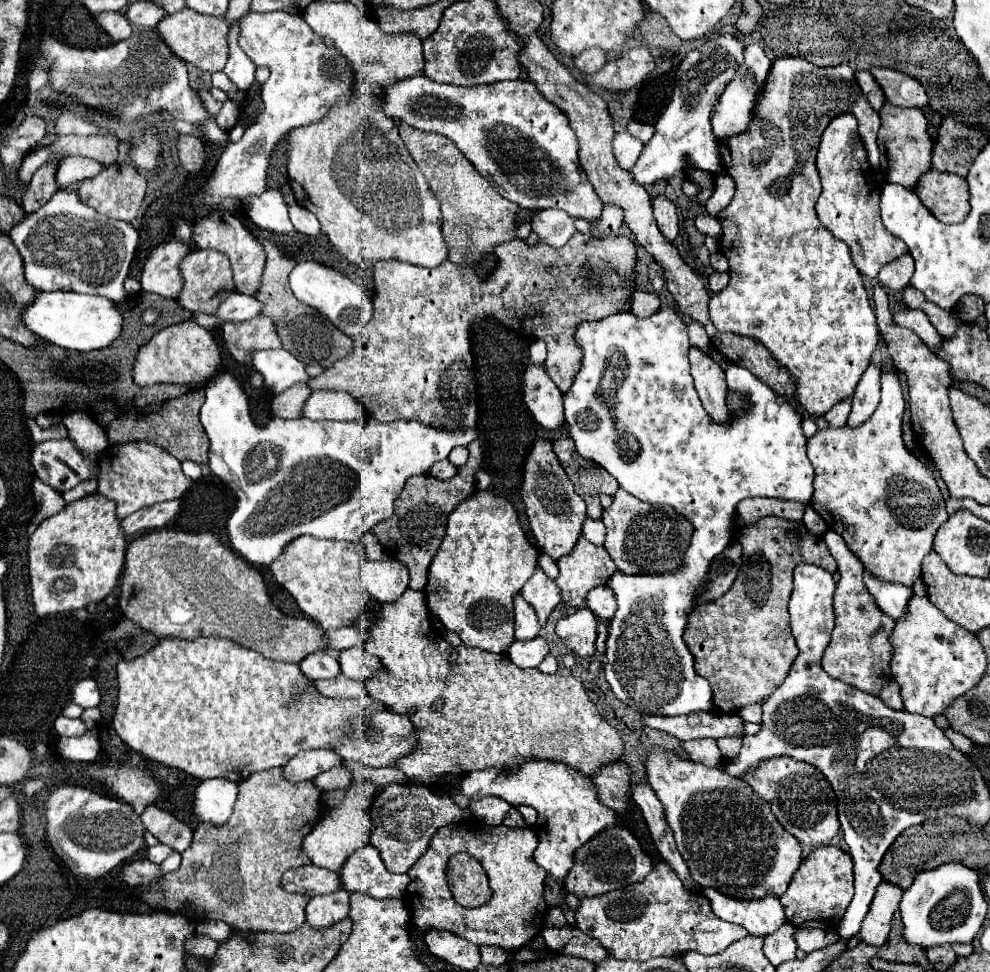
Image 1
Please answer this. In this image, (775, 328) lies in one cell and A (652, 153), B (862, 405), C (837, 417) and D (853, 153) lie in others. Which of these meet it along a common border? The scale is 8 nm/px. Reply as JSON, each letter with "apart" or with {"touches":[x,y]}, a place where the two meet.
{"A":{"touches":[720,155]},"B":{"touches":[859,380]},"C":{"touches":[834,405]},"D":{"touches":[820,183]}}

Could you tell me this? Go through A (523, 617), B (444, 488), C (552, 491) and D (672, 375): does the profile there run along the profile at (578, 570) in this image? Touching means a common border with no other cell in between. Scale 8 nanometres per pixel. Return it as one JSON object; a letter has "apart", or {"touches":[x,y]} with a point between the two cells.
{"A":"apart","B":"apart","C":{"touches":[571,550]},"D":{"touches":[611,576]}}

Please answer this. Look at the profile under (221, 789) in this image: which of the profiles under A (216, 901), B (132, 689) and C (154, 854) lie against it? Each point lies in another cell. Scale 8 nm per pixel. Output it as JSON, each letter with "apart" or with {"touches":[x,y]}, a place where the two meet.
{"A":{"touches":[231,814]},"B":{"touches":[220,776]},"C":"apart"}

